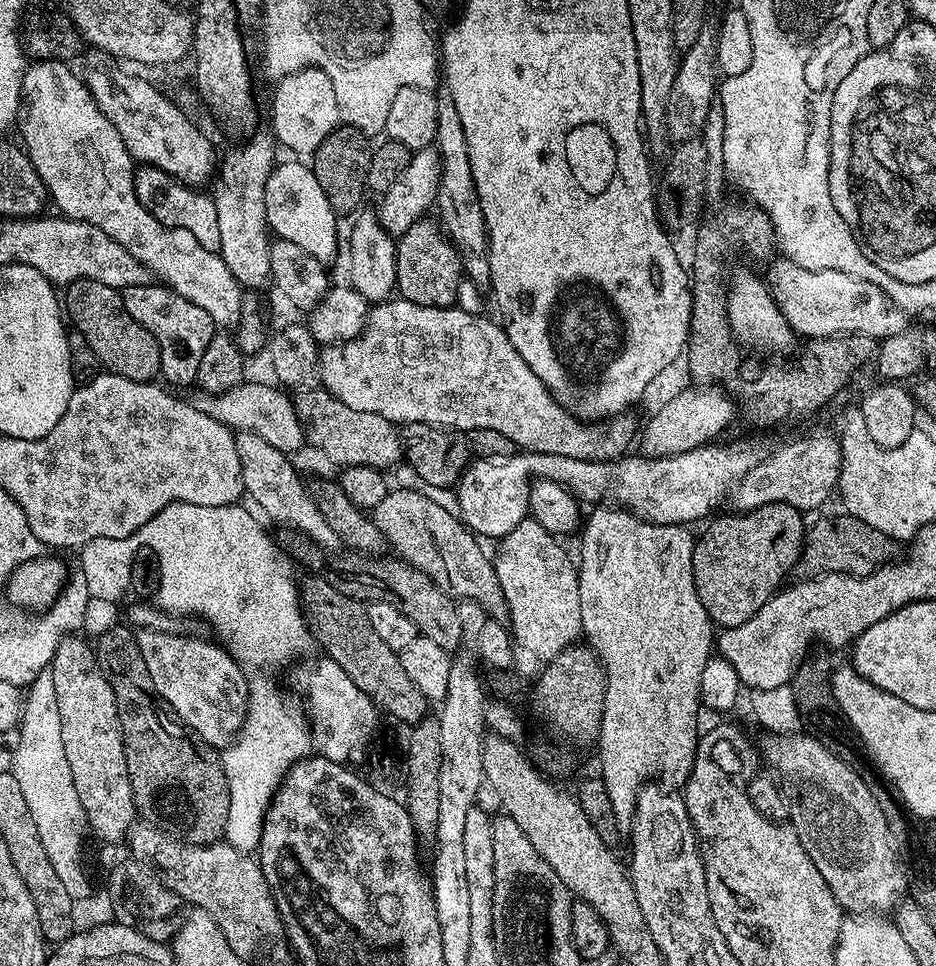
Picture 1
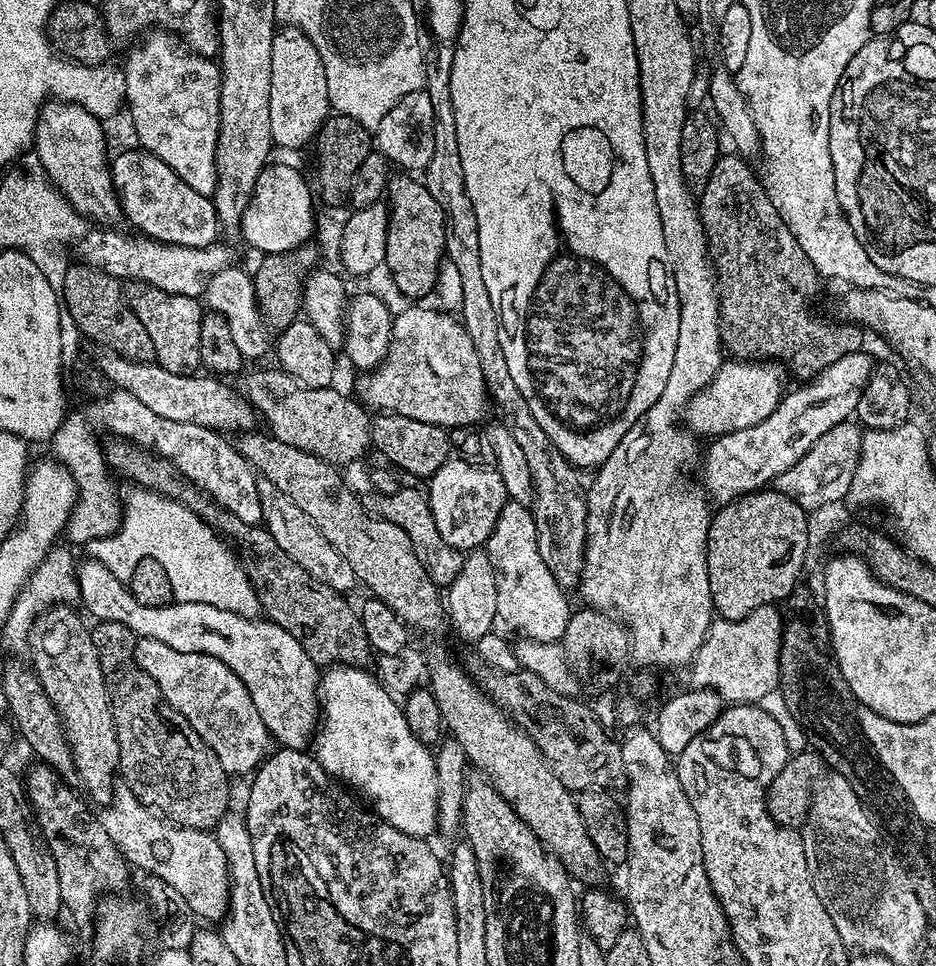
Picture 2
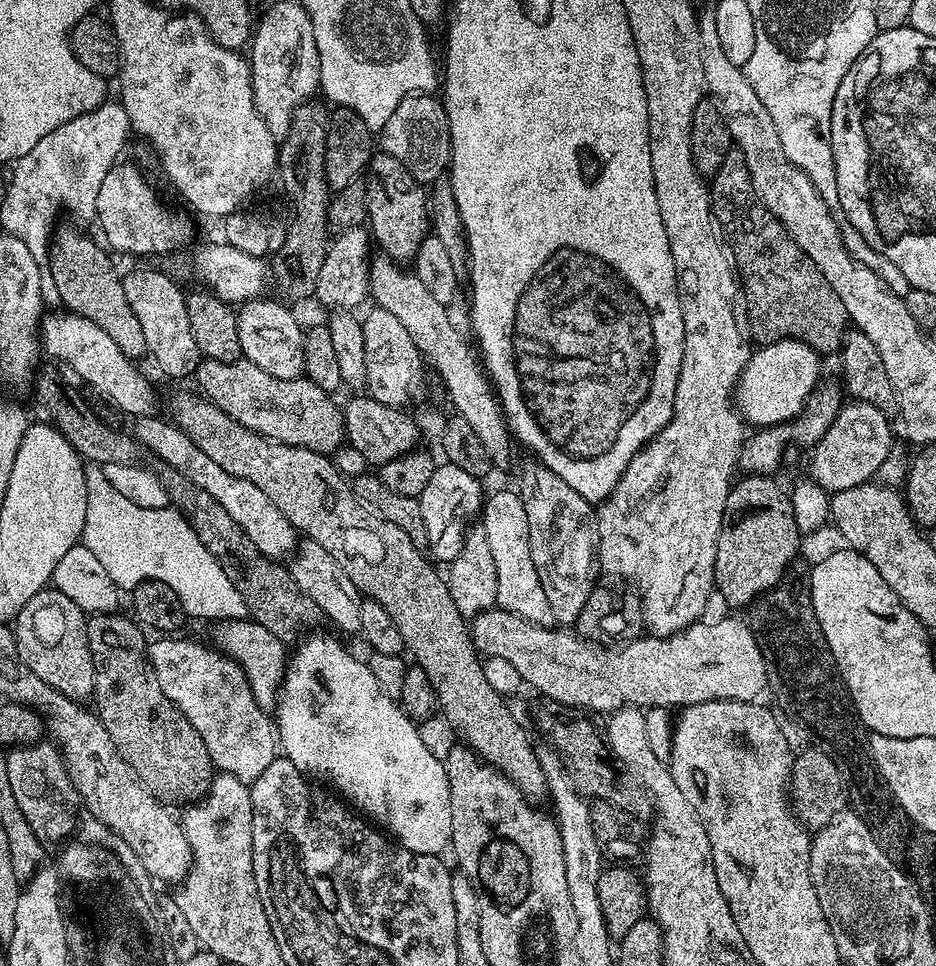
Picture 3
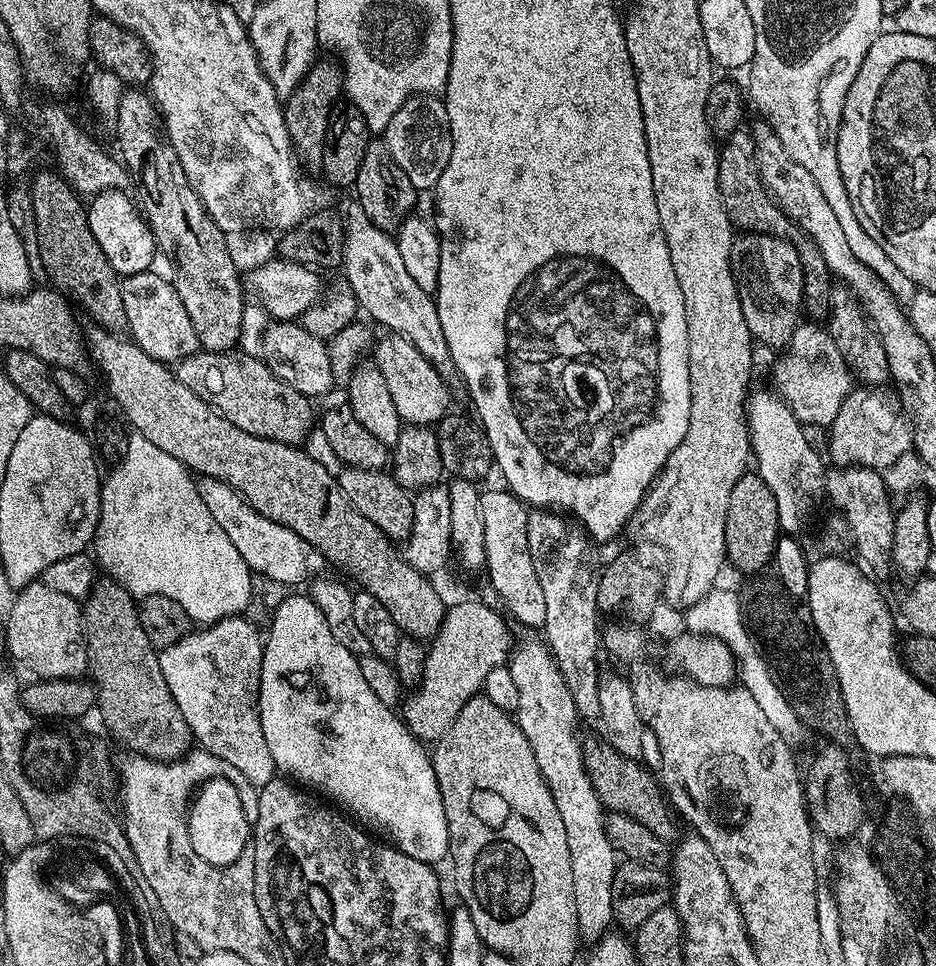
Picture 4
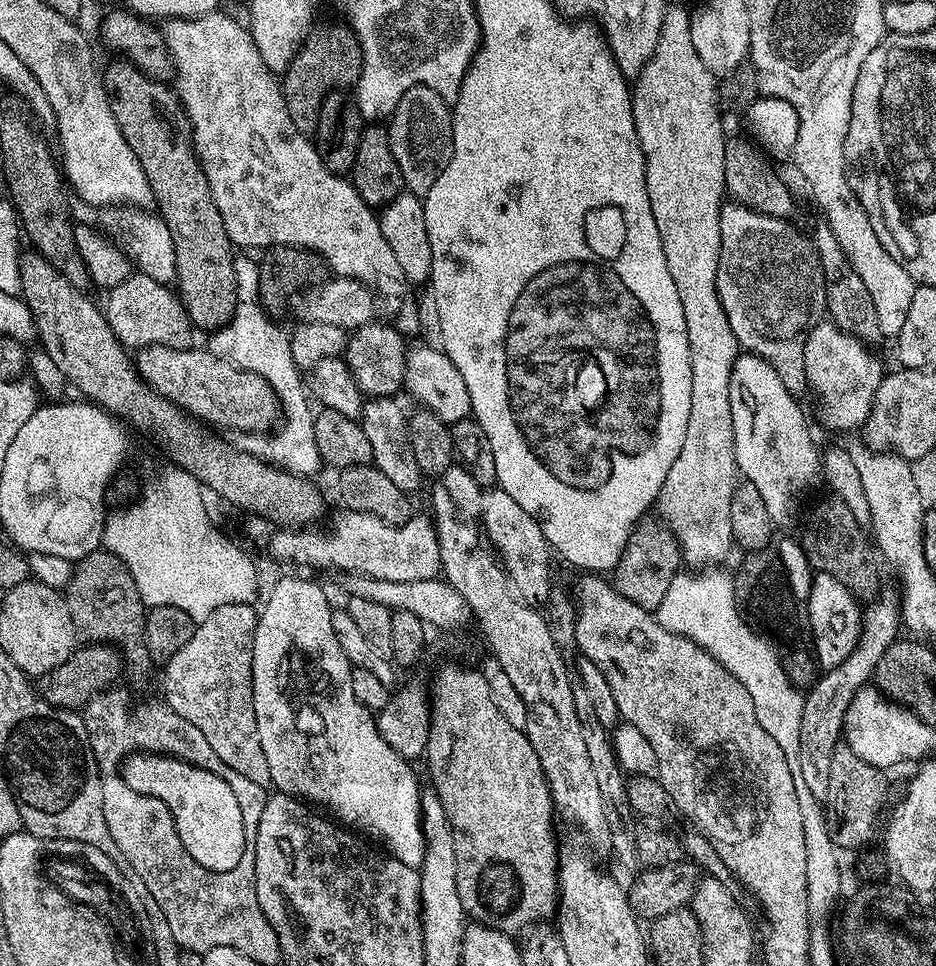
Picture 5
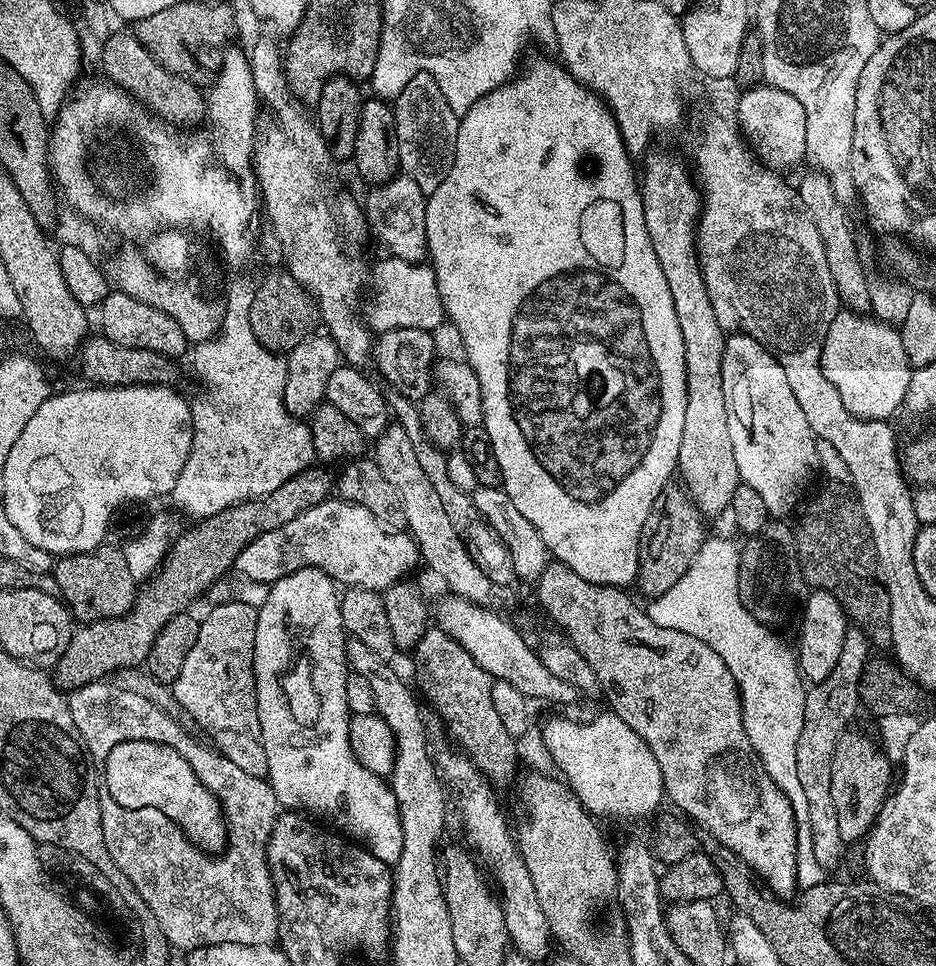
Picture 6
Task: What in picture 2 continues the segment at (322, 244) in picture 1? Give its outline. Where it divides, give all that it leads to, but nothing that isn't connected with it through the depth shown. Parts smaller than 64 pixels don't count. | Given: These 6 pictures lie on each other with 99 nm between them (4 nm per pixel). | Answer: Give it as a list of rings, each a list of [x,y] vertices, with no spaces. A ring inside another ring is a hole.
[[[269,162],[264,165],[264,169],[258,174],[256,189],[252,191],[250,202],[240,219],[238,229],[239,235],[244,235],[244,240],[252,248],[257,248],[260,254],[271,254],[273,252],[294,252],[297,248],[305,247],[312,236],[312,231],[316,228],[316,208],[314,203],[313,187],[304,181],[304,176],[296,168],[291,168],[288,164],[275,164]]]

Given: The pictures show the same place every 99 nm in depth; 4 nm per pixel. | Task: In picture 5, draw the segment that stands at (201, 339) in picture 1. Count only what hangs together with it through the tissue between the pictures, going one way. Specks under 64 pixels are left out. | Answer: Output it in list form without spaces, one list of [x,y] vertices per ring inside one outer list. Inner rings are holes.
[[[130,274],[118,286],[111,288],[107,296],[108,305],[105,303],[102,311],[110,330],[114,330],[125,348],[139,350],[155,344],[171,348],[193,347],[194,325],[184,303],[169,285],[143,274]]]

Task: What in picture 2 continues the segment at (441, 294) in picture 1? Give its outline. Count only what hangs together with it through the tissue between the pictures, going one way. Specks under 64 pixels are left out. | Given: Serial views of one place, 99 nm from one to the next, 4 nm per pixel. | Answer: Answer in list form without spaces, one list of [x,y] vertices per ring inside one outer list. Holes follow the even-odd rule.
[[[392,174],[388,177],[386,189],[387,199],[390,201],[388,214],[388,229],[386,230],[386,254],[383,267],[388,268],[392,275],[392,284],[404,296],[409,296],[409,301],[420,302],[423,296],[431,297],[436,290],[436,279],[440,263],[445,260],[444,250],[444,214],[443,210],[434,200],[430,190],[412,174]]]

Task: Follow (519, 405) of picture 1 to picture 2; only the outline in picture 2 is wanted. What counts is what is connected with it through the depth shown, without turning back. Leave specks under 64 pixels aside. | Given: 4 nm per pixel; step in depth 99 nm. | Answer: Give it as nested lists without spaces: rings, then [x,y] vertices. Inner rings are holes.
[[[408,307],[412,308],[404,308],[401,312],[395,313],[392,321],[392,341],[384,359],[367,374],[361,375],[364,377],[357,382],[356,388],[360,391],[359,403],[368,410],[393,412],[399,416],[414,418],[418,422],[426,422],[449,430],[455,428],[464,430],[469,426],[476,426],[484,416],[484,407],[490,404],[490,395],[487,386],[484,385],[478,350],[474,350],[470,334],[455,315],[439,307]]]

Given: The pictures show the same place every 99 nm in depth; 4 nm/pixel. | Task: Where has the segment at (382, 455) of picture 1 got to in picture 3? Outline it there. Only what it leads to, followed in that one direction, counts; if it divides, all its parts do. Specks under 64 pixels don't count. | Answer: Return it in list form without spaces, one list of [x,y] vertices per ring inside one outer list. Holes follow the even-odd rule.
[[[243,358],[234,362],[218,362],[217,360],[201,359],[196,368],[195,383],[200,383],[199,391],[212,403],[217,404],[234,422],[254,430],[260,436],[278,444],[289,444],[306,450],[335,453],[345,443],[344,414],[341,405],[332,401],[333,397],[324,392],[313,380],[301,378],[299,380],[283,380],[274,378],[274,374],[266,374],[266,370],[258,370],[254,362]]]

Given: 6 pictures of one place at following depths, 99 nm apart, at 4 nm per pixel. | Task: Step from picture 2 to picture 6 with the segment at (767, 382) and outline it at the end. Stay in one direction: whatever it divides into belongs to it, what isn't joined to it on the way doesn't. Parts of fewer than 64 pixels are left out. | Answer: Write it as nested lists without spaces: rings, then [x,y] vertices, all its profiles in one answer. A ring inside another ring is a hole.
[[[841,310],[836,313],[834,322],[830,322],[830,330],[826,330],[826,338],[822,342],[820,355],[822,374],[826,382],[834,385],[834,390],[842,394],[842,406],[863,420],[891,421],[896,411],[904,405],[906,390],[910,386],[913,366],[906,356],[905,347],[899,331],[893,325],[877,320],[871,314]]]

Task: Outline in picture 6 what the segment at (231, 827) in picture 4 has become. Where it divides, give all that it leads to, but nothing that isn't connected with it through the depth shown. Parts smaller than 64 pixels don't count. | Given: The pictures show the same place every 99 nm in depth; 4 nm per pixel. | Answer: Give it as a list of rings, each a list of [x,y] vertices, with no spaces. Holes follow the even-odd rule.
[[[145,740],[118,742],[118,746],[108,749],[108,757],[102,766],[102,788],[106,795],[114,798],[114,802],[123,808],[162,810],[162,814],[177,824],[193,844],[209,854],[219,853],[228,843],[228,825],[224,823],[224,812],[219,800],[194,774],[190,762],[186,762],[186,758],[182,758],[182,754],[170,746]]]

